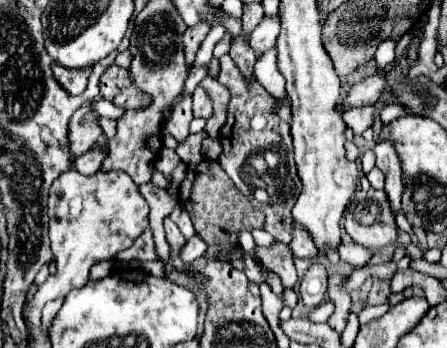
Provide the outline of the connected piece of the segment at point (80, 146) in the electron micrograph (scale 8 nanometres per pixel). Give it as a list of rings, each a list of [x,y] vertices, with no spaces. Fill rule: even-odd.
[[[86,102],[80,110],[76,110],[72,114],[72,120],[68,124],[68,138],[70,138],[70,152],[72,158],[76,160],[78,156],[82,156],[82,152],[90,150],[92,144],[96,144],[96,140],[106,140],[100,128],[86,128],[86,120],[90,116],[90,112],[86,110],[86,106],[90,106],[90,102]]]

